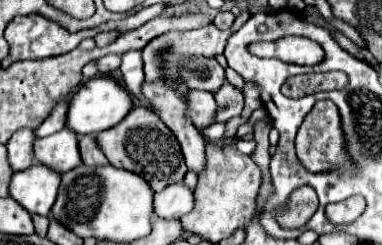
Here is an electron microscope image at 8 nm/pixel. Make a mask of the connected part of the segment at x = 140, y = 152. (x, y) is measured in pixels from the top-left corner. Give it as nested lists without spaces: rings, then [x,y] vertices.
[[[146,107],[132,109],[130,115],[126,115],[126,119],[120,121],[116,127],[96,135],[96,141],[100,143],[104,155],[112,165],[142,175],[154,191],[162,191],[166,185],[182,181],[188,171],[178,139],[162,123],[162,119]]]

